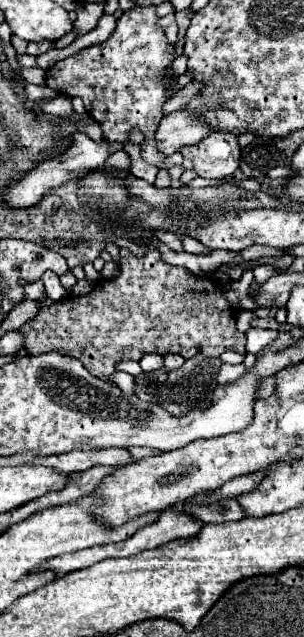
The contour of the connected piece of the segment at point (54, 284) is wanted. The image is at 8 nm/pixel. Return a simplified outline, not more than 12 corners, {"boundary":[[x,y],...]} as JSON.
{"boundary":[[49,273],[49,299],[57,302],[67,297],[67,292],[55,273]]}

